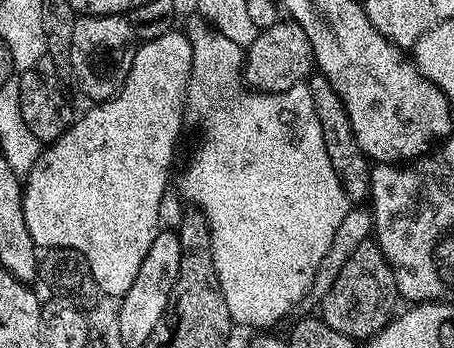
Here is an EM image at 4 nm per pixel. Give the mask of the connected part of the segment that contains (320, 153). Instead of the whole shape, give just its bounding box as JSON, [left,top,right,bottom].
[180,16,350,328]

